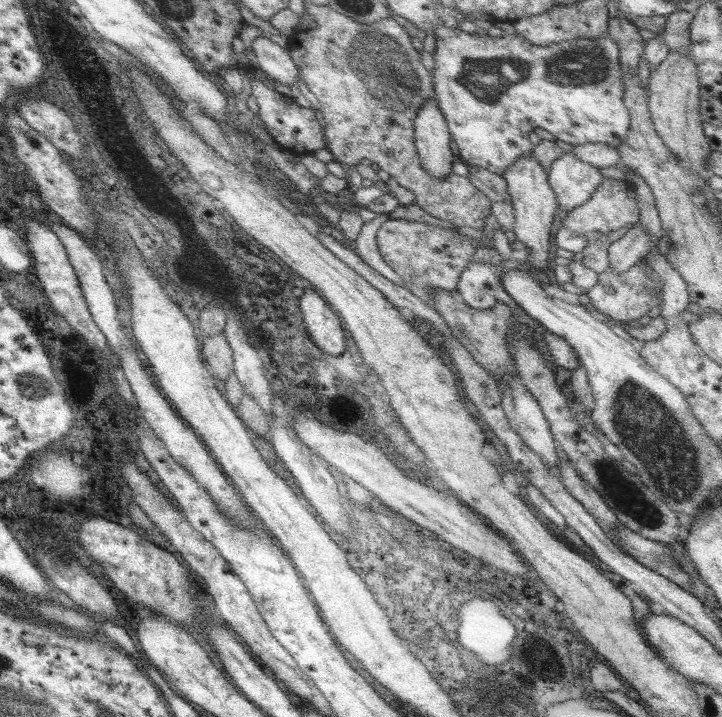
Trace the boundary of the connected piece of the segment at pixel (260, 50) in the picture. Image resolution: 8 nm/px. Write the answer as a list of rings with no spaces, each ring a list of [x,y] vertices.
[[[260,36],[251,42],[252,62],[259,72],[266,72],[274,81],[297,86],[299,70],[296,63],[278,43]]]

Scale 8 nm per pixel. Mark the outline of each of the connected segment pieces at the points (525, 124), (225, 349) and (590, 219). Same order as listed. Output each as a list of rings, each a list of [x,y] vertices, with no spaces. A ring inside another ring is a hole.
[[[439,24],[435,29],[435,38],[436,51],[432,55],[436,60],[436,69],[431,72],[433,74],[435,102],[444,115],[452,139],[458,146],[458,154],[460,154],[460,158],[467,166],[484,168],[493,174],[503,176],[510,169],[510,166],[514,165],[520,157],[528,155],[533,149],[529,134],[534,131],[534,128],[542,128],[542,130],[549,132],[557,138],[557,142],[566,147],[584,144],[602,144],[617,148],[626,139],[630,127],[630,119],[626,103],[623,101],[619,48],[608,32],[595,39],[579,38],[573,41],[562,41],[544,46],[536,46],[518,34],[512,33],[493,37],[482,31],[467,33],[458,29],[458,27],[446,28],[443,24]]]
[[[223,332],[200,339],[201,356],[214,378],[225,380],[233,372],[233,350]]]
[[[604,177],[602,184],[596,188],[587,202],[568,211],[566,219],[562,220],[563,226],[569,228],[576,236],[586,237],[589,240],[588,245],[590,245],[602,234],[638,223],[640,209],[638,201],[636,201],[636,194],[634,191],[628,190],[626,184],[628,184],[626,179],[616,180]]]

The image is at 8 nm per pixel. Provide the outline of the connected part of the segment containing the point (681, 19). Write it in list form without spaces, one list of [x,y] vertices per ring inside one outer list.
[[[680,10],[670,12],[666,17],[665,30],[661,34],[664,44],[672,52],[689,54],[691,40],[689,37],[691,22],[695,19],[692,12]]]

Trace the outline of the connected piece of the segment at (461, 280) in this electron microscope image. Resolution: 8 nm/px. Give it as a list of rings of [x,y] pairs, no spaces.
[[[470,262],[458,277],[457,291],[469,307],[484,310],[496,303],[494,292],[501,285],[498,268],[483,262]]]

